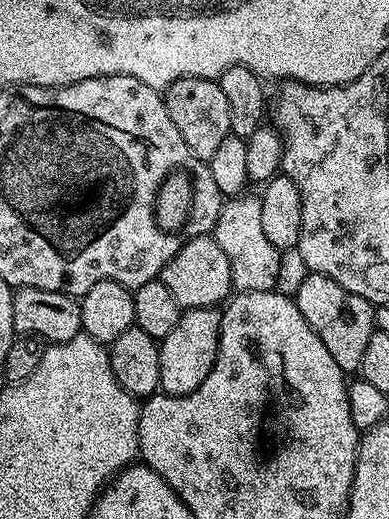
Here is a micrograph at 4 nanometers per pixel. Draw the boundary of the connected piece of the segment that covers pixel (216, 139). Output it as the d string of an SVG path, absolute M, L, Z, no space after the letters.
M178 77L172 85L167 86L163 102L169 111L169 119L173 119L177 131L181 131L181 139L185 139L189 151L193 151L200 161L210 162L217 147L221 147L221 143L232 136L229 99L225 99L225 91L221 91L218 80L209 77Z

